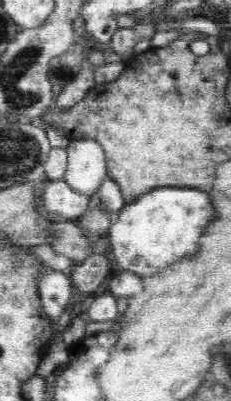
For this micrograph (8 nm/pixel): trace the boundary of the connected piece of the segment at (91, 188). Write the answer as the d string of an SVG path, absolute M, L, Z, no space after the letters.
M75 139L66 150L68 164L62 179L77 194L92 196L108 177L104 149L94 139Z

